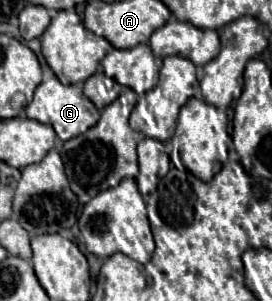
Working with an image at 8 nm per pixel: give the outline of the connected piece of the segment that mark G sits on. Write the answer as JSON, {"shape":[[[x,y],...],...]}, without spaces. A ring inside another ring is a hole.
{"shape":[[[51,77],[47,81],[43,81],[37,89],[35,89],[35,97],[33,101],[27,105],[27,117],[39,123],[47,123],[55,129],[57,137],[61,141],[69,141],[77,135],[81,135],[83,131],[87,131],[89,127],[93,127],[99,121],[99,111],[97,107],[83,95],[81,85],[63,85],[57,77]]]}

